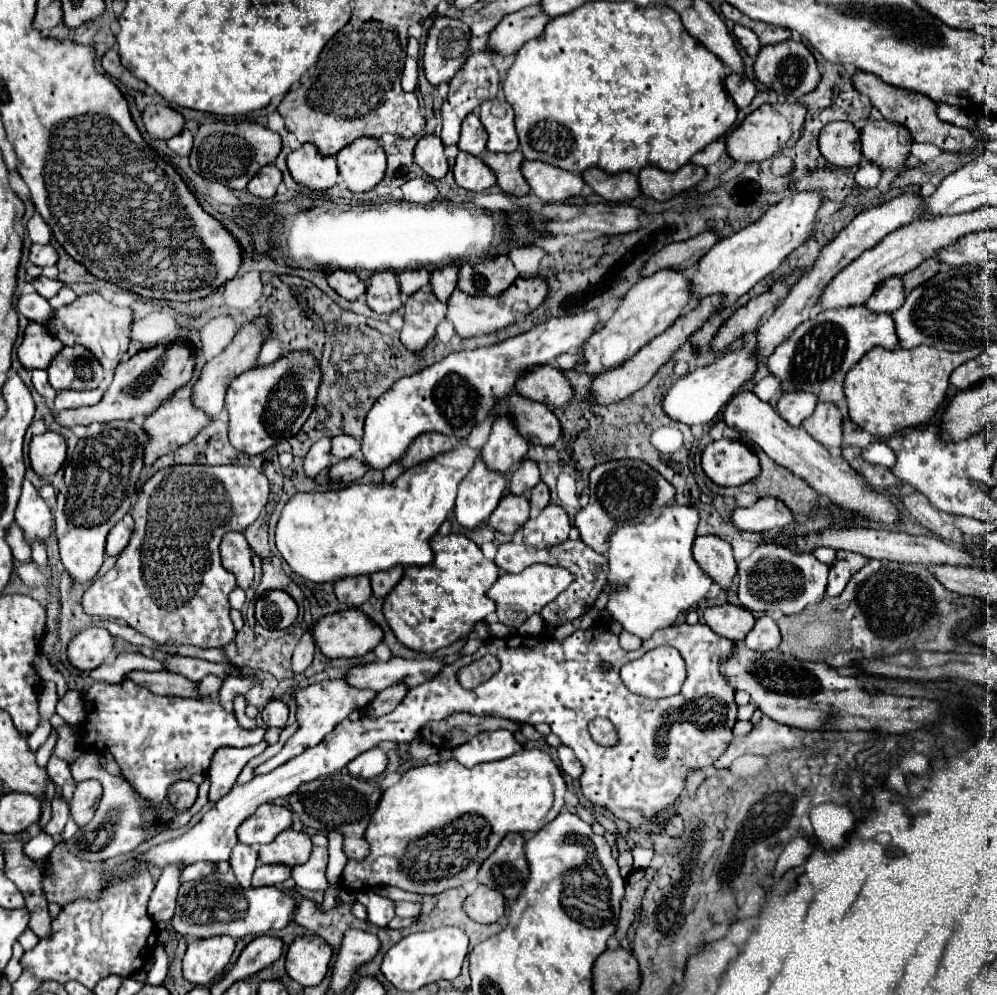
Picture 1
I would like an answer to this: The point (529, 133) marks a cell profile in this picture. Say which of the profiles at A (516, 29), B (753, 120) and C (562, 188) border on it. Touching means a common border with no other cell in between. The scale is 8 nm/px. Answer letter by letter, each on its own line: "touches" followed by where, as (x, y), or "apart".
A: touches (534, 37)
B: touches (729, 130)
C: touches (554, 165)

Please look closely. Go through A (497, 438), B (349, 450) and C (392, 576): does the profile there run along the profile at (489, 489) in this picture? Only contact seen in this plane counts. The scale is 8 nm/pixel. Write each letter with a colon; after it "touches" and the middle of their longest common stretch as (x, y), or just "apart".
A: touches (488, 469)
B: apart
C: apart

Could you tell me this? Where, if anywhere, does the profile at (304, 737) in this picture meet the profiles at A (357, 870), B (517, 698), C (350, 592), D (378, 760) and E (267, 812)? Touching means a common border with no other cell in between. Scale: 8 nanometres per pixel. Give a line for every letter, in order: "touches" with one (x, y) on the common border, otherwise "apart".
A: apart
B: touches (302, 752)
C: apart
D: apart
E: apart

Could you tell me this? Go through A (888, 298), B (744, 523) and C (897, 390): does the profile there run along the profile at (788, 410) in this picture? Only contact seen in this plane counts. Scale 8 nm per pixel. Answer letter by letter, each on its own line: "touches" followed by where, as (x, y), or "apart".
A: apart
B: apart
C: apart

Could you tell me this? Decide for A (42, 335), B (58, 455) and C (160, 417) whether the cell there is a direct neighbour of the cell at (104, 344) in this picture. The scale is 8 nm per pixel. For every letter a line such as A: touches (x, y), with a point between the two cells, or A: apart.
A: touches (54, 335)
B: apart
C: apart

